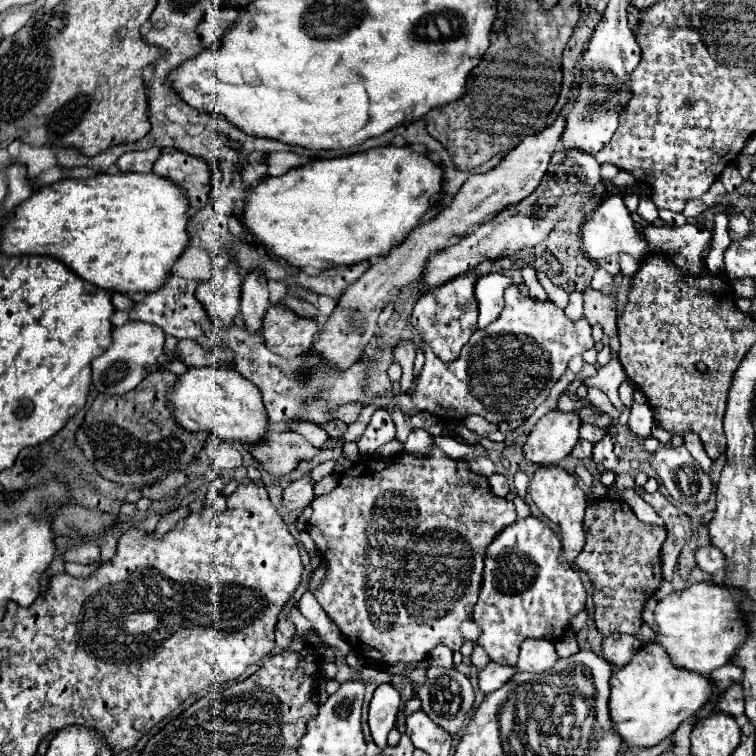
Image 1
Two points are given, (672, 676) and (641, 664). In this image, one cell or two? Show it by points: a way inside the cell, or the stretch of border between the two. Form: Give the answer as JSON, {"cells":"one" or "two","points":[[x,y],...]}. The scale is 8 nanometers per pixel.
{"cells":"one","points":[[654,677]]}

